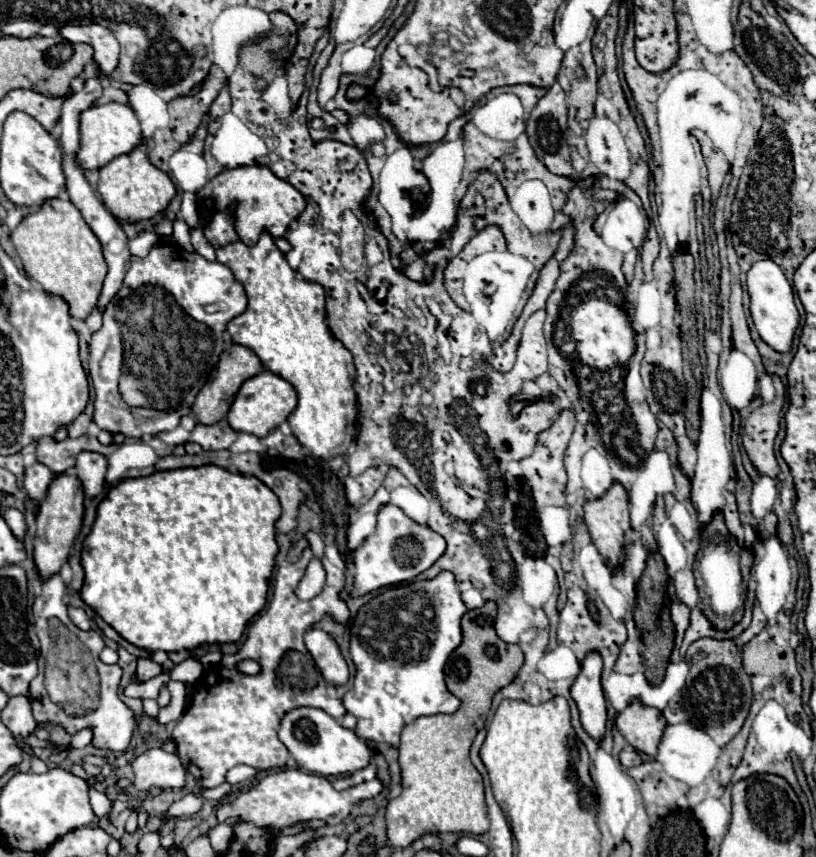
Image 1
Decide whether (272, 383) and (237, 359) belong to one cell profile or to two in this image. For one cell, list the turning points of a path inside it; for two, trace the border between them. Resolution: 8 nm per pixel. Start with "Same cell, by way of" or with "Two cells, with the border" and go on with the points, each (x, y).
Two cells, with the border (225, 419), (242, 384), (248, 378), (259, 374), (264, 368)

